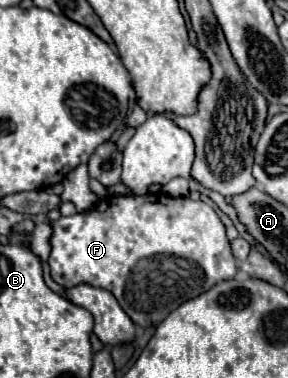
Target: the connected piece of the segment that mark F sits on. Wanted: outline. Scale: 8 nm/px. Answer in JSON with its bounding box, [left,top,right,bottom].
[49,193,237,327]

